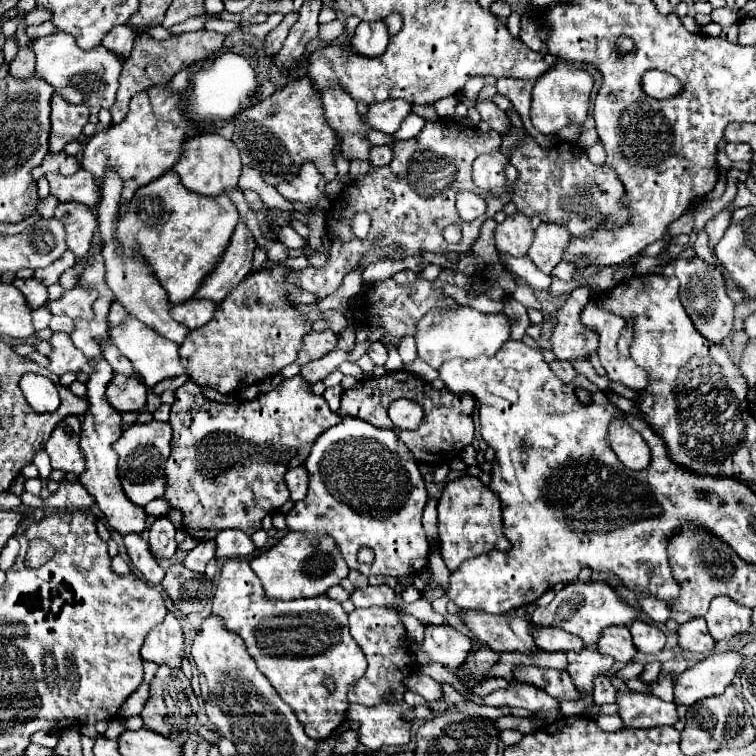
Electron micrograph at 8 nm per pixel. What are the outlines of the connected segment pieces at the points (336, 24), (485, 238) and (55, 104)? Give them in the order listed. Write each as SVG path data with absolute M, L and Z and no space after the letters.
M332 20L328 24L320 24L320 30L318 30L318 38L322 42L334 42L340 34L344 32L344 26L340 20Z
M488 218L482 228L480 228L480 236L478 240L474 242L472 246L472 252L476 256L480 256L486 264L498 264L500 262L500 256L498 256L498 250L494 246L494 230L496 230L496 222L494 218Z
M60 94L52 98L52 134L50 150L60 152L72 140L82 134L82 128L88 124L90 108L86 104L70 104Z

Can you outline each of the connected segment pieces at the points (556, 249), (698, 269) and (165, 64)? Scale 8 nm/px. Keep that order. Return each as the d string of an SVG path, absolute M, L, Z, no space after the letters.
M540 224L536 228L536 236L534 242L528 250L528 258L544 272L550 274L552 268L562 260L564 250L570 242L570 234L568 230L564 230L564 226L556 226L556 224Z
M676 258L664 266L664 276L676 276L680 280L680 300L686 308L686 314L692 318L696 330L704 334L710 342L722 342L730 330L734 320L734 302L726 294L726 284L716 266L704 262L702 258Z
M198 30L198 32L188 32L180 34L180 36L170 36L168 40L154 40L148 34L140 32L136 36L134 42L134 50L128 56L128 60L124 62L124 70L120 76L120 90L118 90L118 98L116 98L116 106L112 106L112 122L118 124L122 122L122 118L128 112L128 102L130 98L148 90L154 84L168 84L172 80L172 76L176 72L180 72L182 68L188 68L196 62L202 62L214 54L218 54L224 48L224 36L218 32L208 32L208 30Z

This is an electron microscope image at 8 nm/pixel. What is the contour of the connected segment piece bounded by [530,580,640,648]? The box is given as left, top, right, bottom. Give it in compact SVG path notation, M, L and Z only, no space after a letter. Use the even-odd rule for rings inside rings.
M576 580L572 584L566 584L556 594L552 604L548 604L546 608L538 608L532 614L530 620L536 622L536 624L546 626L546 618L554 618L554 626L560 626L562 630L566 630L574 636L580 636L584 646L590 648L590 646L596 646L596 642L600 640L600 634L602 634L604 628L608 628L608 626L628 626L628 624L632 624L634 620L640 618L640 610L628 606L608 582L602 582L602 580L598 580L598 582Z

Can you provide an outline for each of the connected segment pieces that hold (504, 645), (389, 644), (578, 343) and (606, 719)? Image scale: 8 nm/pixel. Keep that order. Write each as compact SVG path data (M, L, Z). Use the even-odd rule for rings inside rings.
M468 610L458 616L490 650L522 652L522 654L538 652L528 632L529 621L526 621L528 615L510 618L506 614L484 614L484 612Z
M384 606L358 608L352 612L350 626L358 628L360 638L354 638L354 640L368 660L366 674L360 680L356 680L348 690L350 704L356 702L362 706L378 706L382 700L392 702L392 704L402 702L404 700L404 680L412 674L412 662L408 658L408 648L402 648L406 628L398 612L392 608L384 608Z
M574 288L558 312L558 324L552 334L552 352L558 360L582 360L598 350L596 330L580 322L580 312L586 306L588 294L588 288Z
M598 716L598 718L596 718L596 724L598 724L604 732L616 732L616 730L622 730L622 728L624 728L624 722L618 724L618 720L620 720L620 718L616 718L616 716Z

